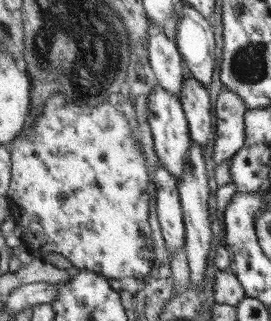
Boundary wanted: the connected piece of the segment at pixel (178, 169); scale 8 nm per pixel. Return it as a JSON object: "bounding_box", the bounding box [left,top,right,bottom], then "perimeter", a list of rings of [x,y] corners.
{"bounding_box":[149,84,193,182],"perimeter":[[[159,84],[149,98],[149,116],[155,140],[155,151],[159,160],[179,182],[184,174],[185,164],[189,160],[190,145],[193,141],[189,120],[183,109],[182,101]]]}

